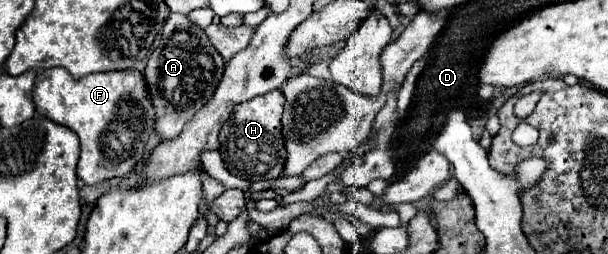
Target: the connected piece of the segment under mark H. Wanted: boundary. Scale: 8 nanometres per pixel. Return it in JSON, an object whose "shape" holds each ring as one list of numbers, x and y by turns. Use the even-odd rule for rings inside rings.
{"shape":[[270,90,234,108,234,114,220,128,220,154,226,168,250,182,278,178,286,166,286,146,282,136,282,106,284,94,280,90]]}

